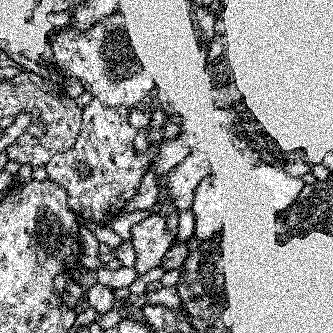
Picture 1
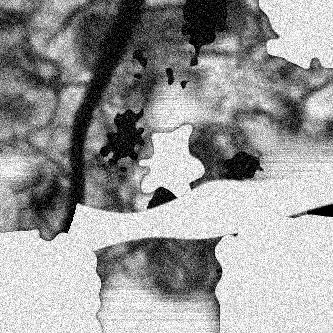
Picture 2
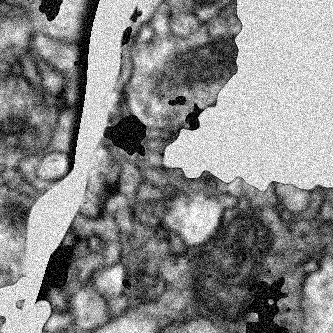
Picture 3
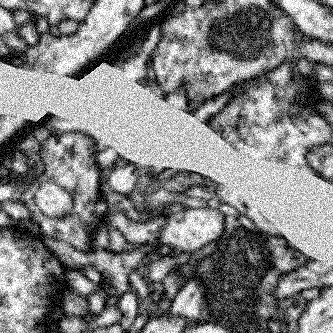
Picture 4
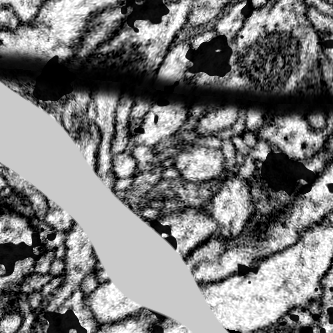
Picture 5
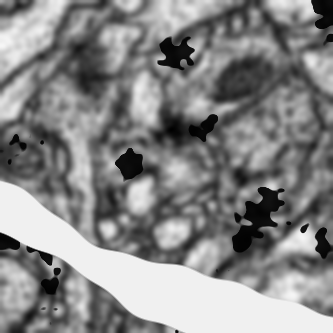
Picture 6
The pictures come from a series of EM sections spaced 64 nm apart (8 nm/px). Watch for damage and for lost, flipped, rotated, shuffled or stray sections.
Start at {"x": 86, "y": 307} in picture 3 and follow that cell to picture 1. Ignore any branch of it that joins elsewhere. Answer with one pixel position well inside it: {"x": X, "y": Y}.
{"x": 102, "y": 299}

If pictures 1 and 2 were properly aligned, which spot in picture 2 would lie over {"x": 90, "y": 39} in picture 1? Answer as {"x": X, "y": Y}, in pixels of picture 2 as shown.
{"x": 67, "y": 27}

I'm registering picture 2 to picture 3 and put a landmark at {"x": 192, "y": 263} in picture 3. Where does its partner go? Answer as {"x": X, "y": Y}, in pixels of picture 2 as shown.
{"x": 152, "y": 258}

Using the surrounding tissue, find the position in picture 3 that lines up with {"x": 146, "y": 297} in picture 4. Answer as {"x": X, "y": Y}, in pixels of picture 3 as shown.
{"x": 134, "y": 276}

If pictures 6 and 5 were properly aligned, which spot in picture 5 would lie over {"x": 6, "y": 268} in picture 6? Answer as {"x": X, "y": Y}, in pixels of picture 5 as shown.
{"x": 12, "y": 232}

